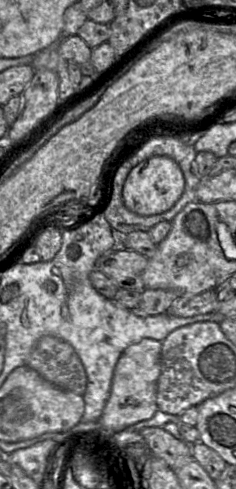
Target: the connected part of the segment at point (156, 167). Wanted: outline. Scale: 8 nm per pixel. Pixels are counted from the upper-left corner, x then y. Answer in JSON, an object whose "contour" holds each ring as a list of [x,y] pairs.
{"contour":[[[155,156],[136,165],[128,174],[123,186],[123,203],[131,212],[152,216],[171,209],[184,192],[185,179],[179,165],[171,158]]]}

